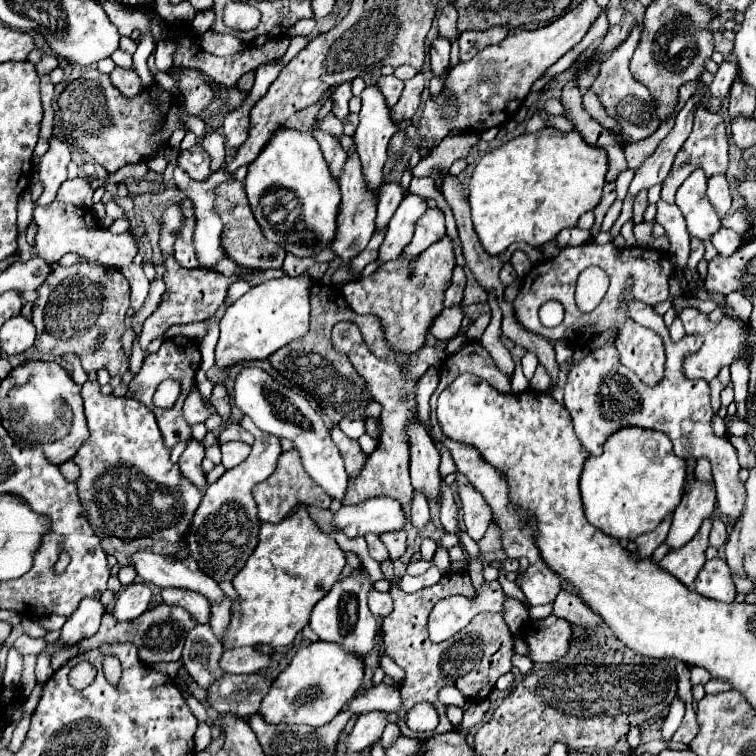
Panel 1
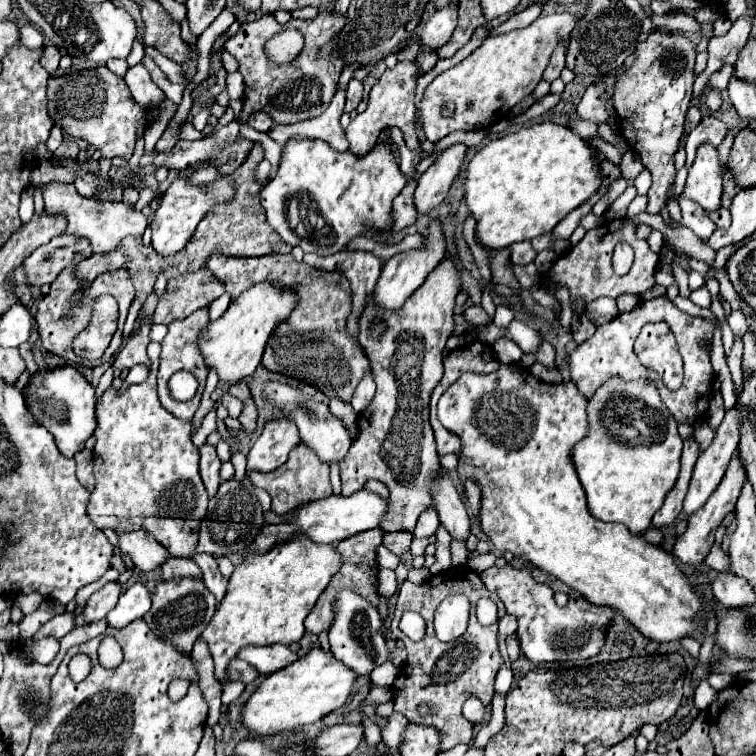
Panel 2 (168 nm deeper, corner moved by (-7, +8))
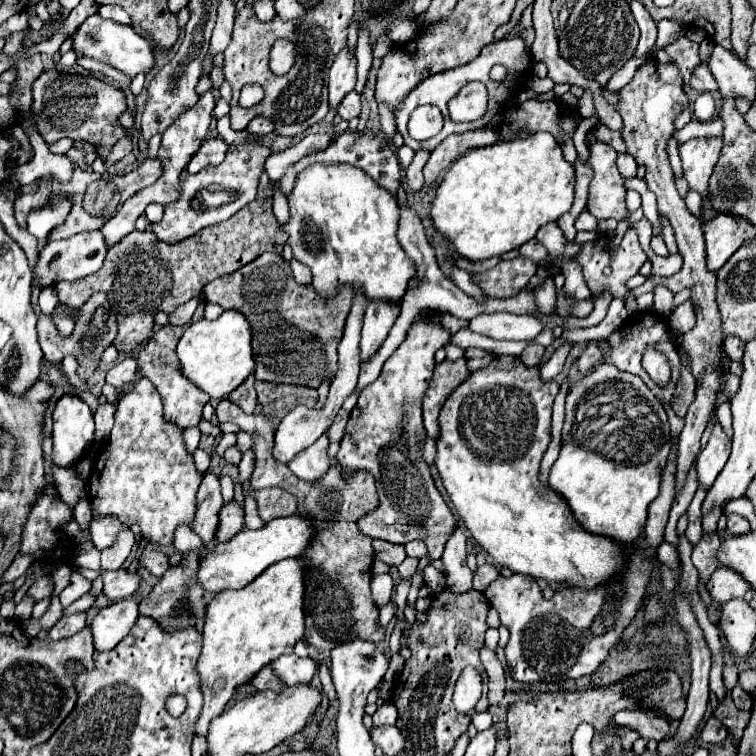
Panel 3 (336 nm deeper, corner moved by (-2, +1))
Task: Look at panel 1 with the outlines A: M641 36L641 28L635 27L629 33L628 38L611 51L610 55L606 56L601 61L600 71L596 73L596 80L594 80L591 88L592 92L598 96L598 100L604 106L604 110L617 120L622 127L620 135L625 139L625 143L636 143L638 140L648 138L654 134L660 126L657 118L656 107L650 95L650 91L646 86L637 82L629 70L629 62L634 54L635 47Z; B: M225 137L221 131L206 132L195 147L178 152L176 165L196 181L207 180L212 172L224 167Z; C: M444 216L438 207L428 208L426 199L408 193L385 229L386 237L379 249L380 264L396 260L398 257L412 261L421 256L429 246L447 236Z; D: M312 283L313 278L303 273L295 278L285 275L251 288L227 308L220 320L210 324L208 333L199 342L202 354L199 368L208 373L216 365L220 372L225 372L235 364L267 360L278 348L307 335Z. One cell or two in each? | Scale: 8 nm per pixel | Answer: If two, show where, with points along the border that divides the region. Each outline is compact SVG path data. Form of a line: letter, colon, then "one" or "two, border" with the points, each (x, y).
A: one
B: two, border (200, 142), (201, 147), (210, 159), (209, 170), (211, 172)
C: two, border (428, 208), (415, 223), (411, 239), (400, 252), (401, 256)
D: two, border (219, 320), (219, 331), (214, 347), (215, 364)

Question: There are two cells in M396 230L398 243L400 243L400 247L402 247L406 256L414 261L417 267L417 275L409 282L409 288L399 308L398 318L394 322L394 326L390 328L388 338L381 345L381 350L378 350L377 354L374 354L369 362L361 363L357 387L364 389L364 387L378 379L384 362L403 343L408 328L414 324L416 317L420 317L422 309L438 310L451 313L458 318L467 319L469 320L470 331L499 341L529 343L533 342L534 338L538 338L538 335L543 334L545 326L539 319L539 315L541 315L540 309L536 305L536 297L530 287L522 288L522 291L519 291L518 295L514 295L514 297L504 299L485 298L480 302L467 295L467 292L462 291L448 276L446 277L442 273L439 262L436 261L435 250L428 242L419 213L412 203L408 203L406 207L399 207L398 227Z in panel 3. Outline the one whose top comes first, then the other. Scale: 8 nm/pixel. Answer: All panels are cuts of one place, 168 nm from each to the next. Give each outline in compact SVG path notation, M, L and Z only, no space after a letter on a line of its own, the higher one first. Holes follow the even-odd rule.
M408 203L406 207L399 207L398 227L396 230L398 243L400 243L400 247L402 247L406 256L414 261L417 267L417 275L409 282L409 288L407 293L405 293L405 298L403 298L399 308L398 318L394 322L394 326L390 328L388 338L385 339L384 344L381 345L381 350L378 350L377 354L374 354L369 362L361 363L357 387L364 389L364 387L378 379L384 362L386 362L386 360L392 356L394 350L403 343L408 328L414 324L416 317L420 317L420 311L422 311L422 309L451 313L458 318L467 320L471 320L478 315L498 312L506 312L515 315L541 315L540 309L538 308L538 305L536 305L534 291L528 286L522 288L522 291L519 291L518 295L514 295L514 297L504 299L485 298L482 302L467 295L467 292L462 291L462 289L457 287L448 276L446 277L446 275L442 273L443 271L434 255L435 250L430 246L430 242L428 242L419 213L412 203Z
M506 312L483 314L469 320L473 333L499 341L533 342L543 334L544 323L539 315L515 315Z

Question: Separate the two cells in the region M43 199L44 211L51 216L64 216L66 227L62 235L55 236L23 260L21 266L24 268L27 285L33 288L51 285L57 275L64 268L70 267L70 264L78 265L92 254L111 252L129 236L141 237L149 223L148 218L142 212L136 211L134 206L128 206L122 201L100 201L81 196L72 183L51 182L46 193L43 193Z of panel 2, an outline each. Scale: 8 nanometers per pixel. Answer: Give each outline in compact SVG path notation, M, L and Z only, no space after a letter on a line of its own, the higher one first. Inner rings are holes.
M51 182L46 193L43 193L43 199L45 200L44 211L47 214L65 217L66 227L62 234L88 240L93 254L111 252L129 236L141 237L149 223L148 218L142 212L136 211L134 206L128 206L122 201L100 201L81 196L72 183Z
M65 234L55 236L23 260L21 266L27 285L33 288L51 285L64 268L70 264L78 265L92 254L90 244L84 238Z

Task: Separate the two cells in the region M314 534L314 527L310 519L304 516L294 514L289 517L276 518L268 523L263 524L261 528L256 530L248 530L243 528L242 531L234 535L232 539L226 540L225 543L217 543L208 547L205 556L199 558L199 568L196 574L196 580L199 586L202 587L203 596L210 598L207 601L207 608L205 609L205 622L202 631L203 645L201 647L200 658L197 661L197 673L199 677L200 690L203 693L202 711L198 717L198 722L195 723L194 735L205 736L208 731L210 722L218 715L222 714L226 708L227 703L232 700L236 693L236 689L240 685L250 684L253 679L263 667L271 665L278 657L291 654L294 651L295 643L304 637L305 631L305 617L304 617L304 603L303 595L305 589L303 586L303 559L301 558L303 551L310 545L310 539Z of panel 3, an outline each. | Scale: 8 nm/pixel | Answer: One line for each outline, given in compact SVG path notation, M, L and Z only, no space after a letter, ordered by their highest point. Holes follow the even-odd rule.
M294 514L289 517L276 518L263 524L256 530L243 528L225 543L217 543L208 547L205 556L199 558L196 580L202 587L203 596L213 597L226 589L238 590L246 587L270 565L284 559L298 558L310 545L314 527L310 519Z
M301 557L284 559L270 565L246 587L238 590L220 591L207 601L205 622L202 631L203 645L197 661L200 690L203 693L202 711L195 723L194 735L205 736L210 722L222 714L227 703L232 700L240 685L250 684L263 667L271 665L278 657L291 654L295 643L304 637L305 617L303 595L303 559Z

